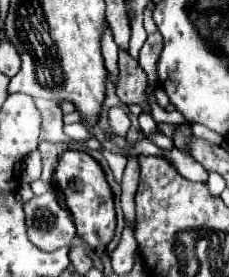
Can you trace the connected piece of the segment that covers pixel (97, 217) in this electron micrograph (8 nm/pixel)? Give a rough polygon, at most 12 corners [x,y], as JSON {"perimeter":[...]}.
{"perimeter":[[87,152],[59,156],[55,182],[77,236],[105,248],[113,190]]}

